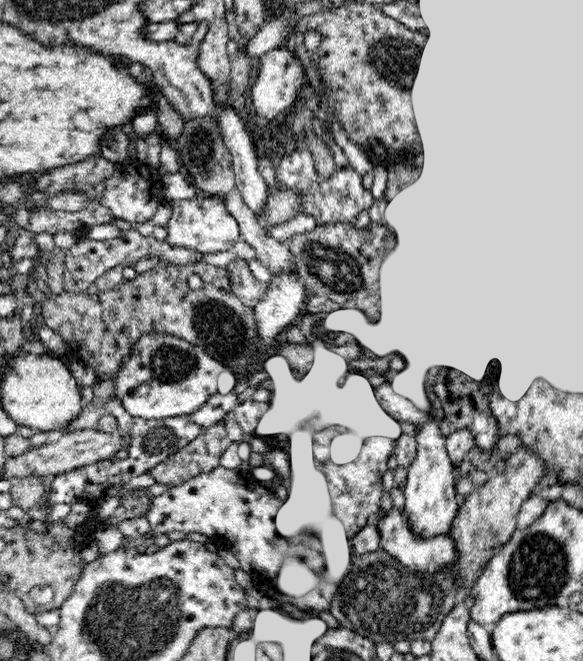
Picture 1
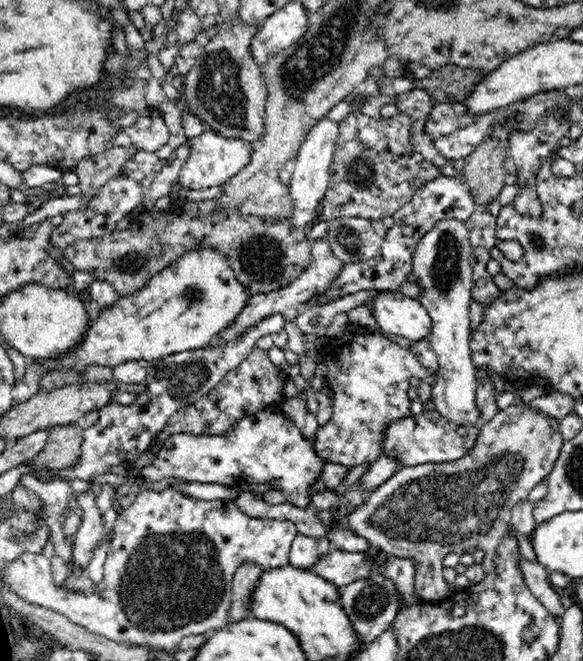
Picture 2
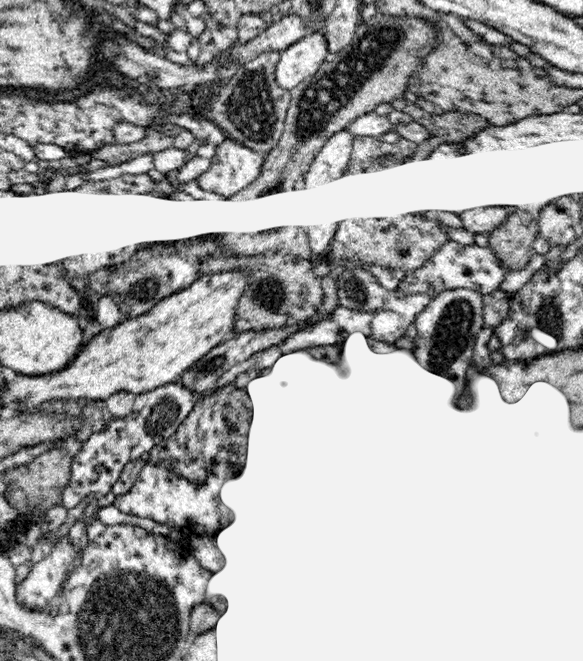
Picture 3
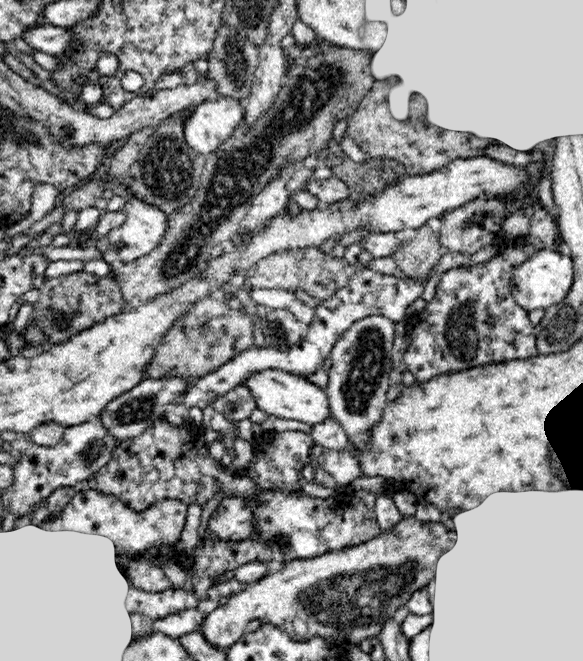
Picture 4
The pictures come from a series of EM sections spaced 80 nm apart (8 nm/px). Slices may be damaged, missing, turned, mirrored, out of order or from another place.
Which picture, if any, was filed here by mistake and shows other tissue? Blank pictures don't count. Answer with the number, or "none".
none

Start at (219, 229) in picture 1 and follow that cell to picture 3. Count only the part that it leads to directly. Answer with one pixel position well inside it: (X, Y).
(235, 167)

